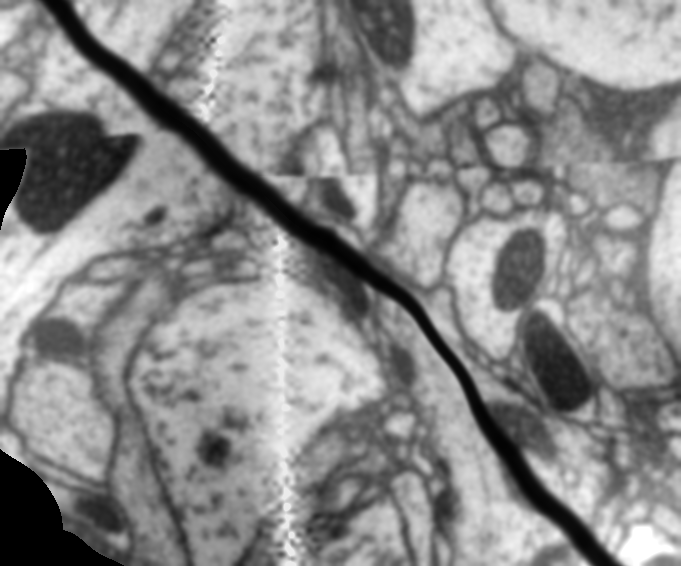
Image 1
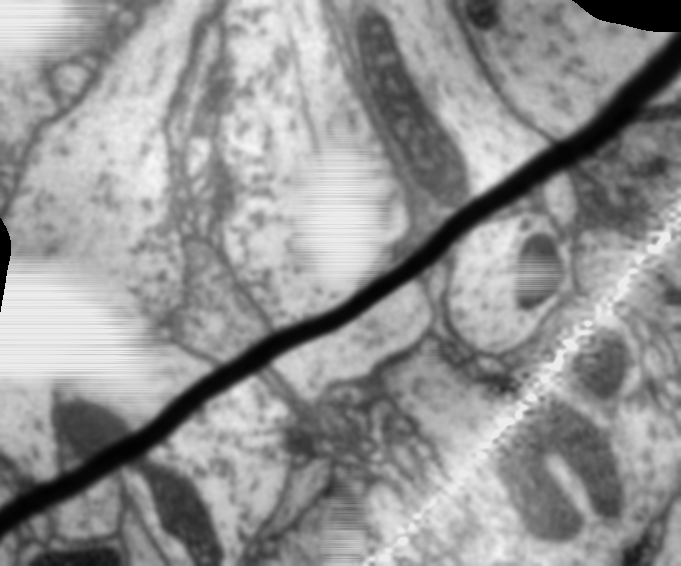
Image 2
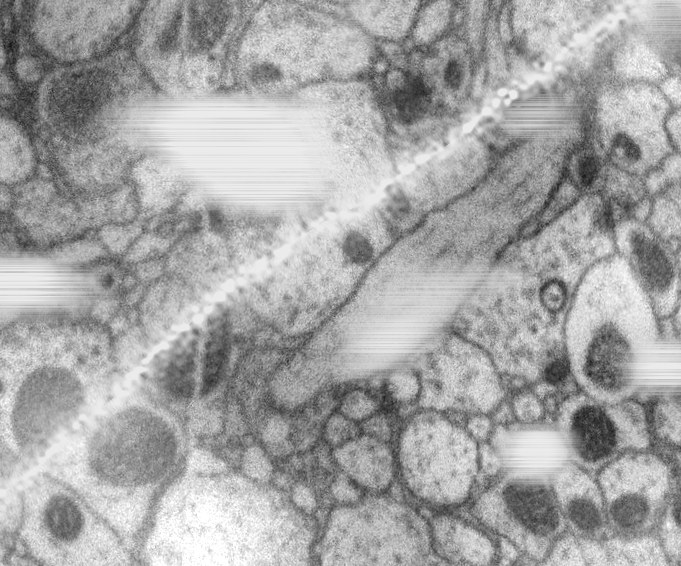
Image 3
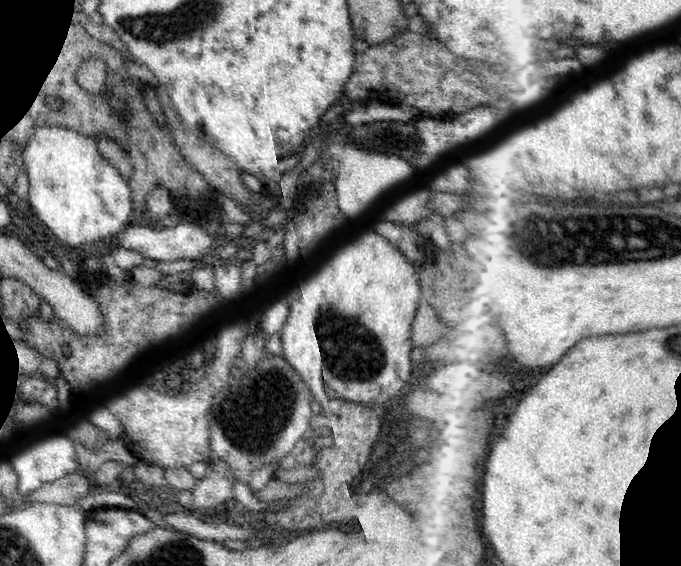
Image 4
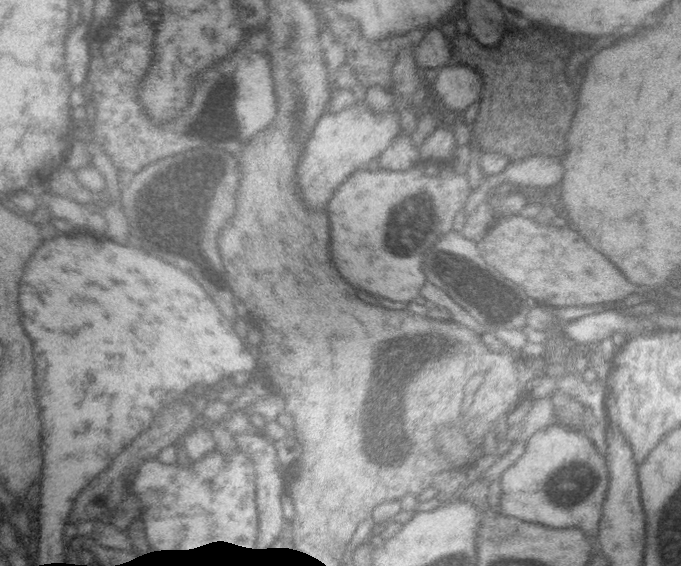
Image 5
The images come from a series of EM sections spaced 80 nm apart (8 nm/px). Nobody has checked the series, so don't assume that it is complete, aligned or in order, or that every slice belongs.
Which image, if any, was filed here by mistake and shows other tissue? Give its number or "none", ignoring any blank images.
3

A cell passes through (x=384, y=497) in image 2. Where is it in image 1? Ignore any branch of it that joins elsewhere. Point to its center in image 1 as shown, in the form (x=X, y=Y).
(x=409, y=487)

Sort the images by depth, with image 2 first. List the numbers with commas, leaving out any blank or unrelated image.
2, 4, 1, 5

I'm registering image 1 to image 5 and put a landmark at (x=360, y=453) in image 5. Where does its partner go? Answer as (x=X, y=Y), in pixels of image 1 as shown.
(x=505, y=485)

